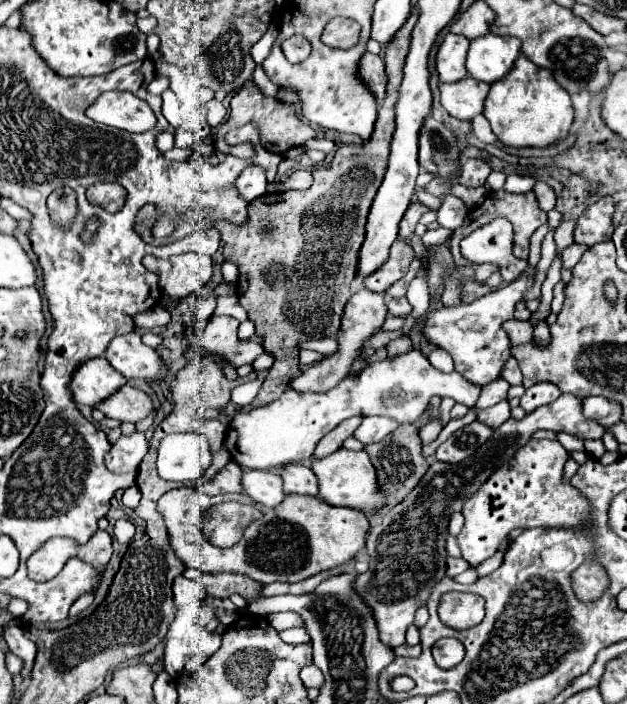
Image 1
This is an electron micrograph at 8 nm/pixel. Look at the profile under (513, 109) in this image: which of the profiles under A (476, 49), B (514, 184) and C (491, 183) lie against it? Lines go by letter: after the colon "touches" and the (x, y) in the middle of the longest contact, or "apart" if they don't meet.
A: touches (509, 71)
B: apart
C: apart

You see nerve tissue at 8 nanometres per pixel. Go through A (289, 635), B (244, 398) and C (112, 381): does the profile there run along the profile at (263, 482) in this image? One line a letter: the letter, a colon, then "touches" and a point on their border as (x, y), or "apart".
A: apart
B: apart
C: apart

